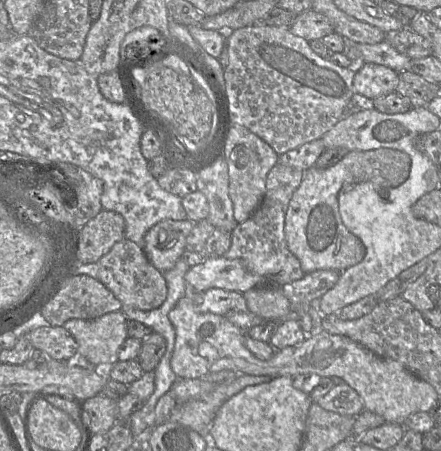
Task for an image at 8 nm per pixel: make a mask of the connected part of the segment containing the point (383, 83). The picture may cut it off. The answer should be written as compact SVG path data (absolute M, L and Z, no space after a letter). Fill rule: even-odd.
M375 63L356 64L353 80L353 93L373 100L396 91L399 73Z

